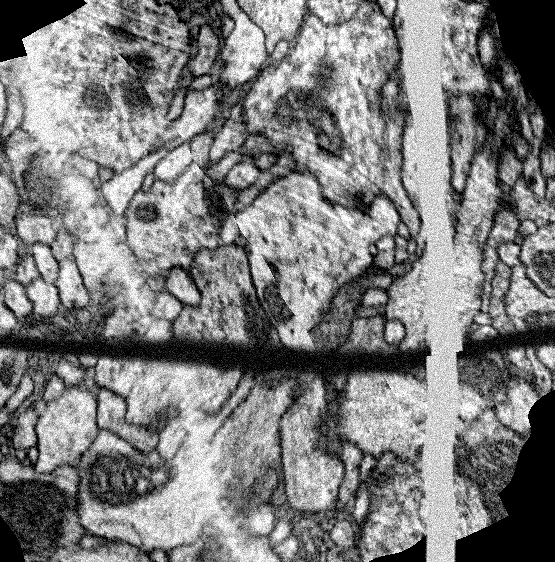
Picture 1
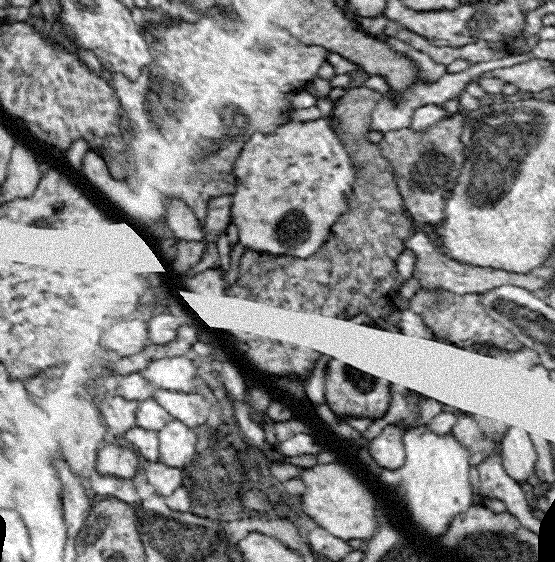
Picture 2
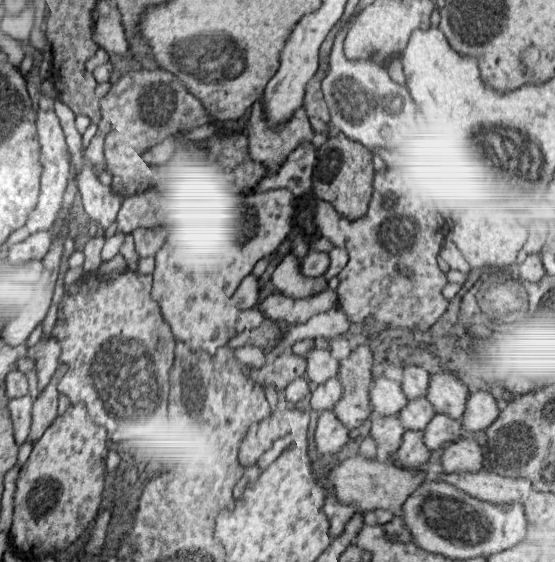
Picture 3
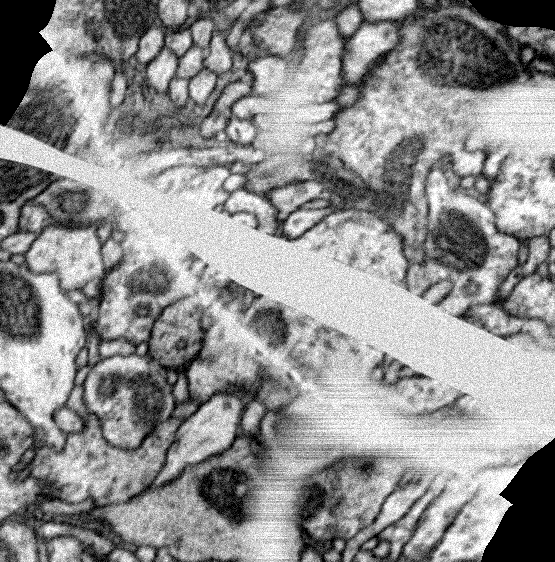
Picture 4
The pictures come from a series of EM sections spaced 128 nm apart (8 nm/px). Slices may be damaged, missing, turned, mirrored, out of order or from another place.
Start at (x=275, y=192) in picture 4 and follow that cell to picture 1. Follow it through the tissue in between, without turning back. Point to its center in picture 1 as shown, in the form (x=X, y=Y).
(x=229, y=137)

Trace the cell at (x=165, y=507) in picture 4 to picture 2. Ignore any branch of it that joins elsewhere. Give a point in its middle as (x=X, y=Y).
(x=503, y=217)

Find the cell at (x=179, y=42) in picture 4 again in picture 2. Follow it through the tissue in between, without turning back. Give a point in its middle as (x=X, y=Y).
(x=146, y=445)

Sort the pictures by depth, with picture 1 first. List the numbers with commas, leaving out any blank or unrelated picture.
1, 2, 3, 4

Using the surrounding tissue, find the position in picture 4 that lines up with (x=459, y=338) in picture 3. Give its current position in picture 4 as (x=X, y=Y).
(x=131, y=142)

